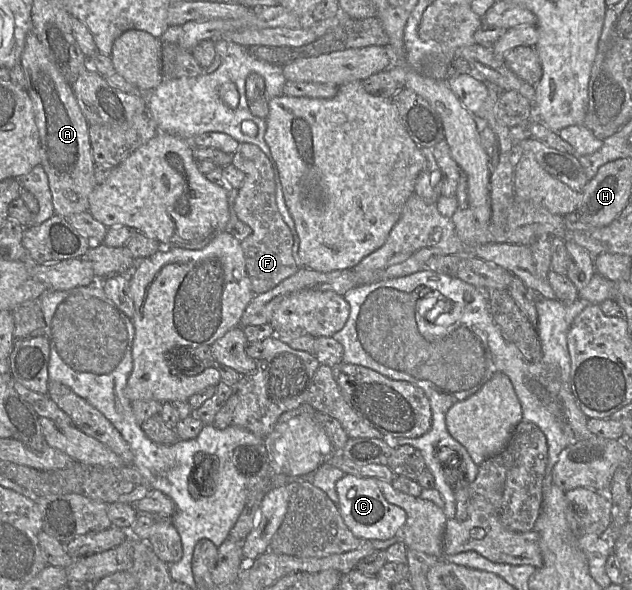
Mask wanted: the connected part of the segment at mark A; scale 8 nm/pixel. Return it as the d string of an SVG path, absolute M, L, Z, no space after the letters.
M34 31L25 42L20 64L26 90L33 104L40 138L41 166L48 177L55 214L65 218L89 210L89 195L97 186L89 123L82 113L72 87L50 60Z

